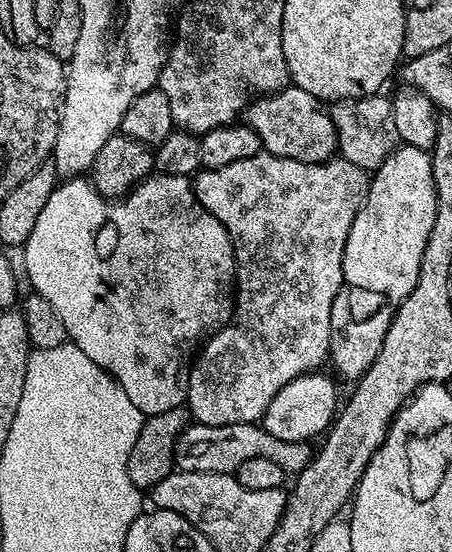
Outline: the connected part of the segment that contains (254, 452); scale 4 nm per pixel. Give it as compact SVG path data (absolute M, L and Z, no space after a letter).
M189 422L180 436L176 438L176 448L172 451L174 467L177 471L193 471L194 473L218 473L230 475L235 473L238 465L250 461L253 457L267 457L282 465L285 476L294 477L312 459L314 451L308 443L294 441L278 441L278 437L266 433L259 422L239 423L238 425L202 425Z

